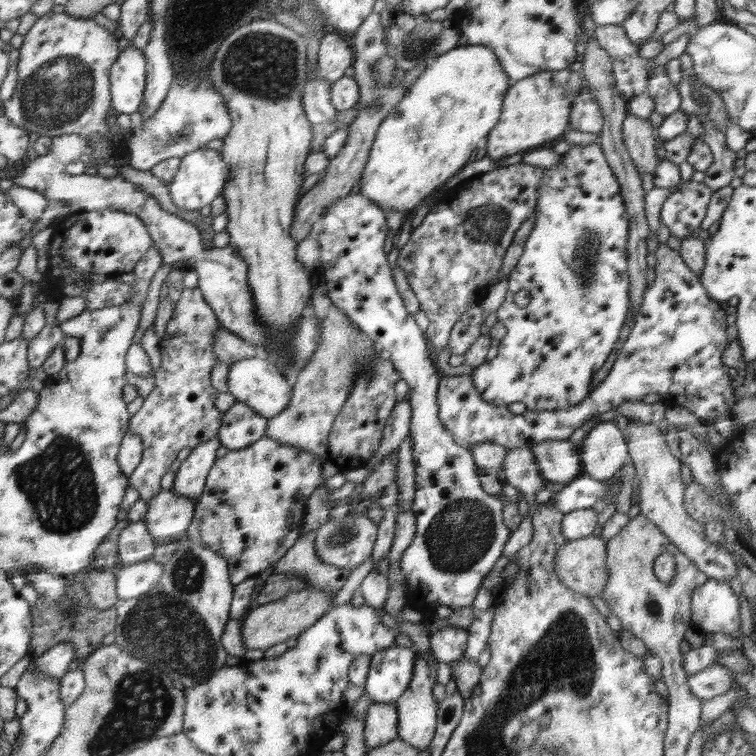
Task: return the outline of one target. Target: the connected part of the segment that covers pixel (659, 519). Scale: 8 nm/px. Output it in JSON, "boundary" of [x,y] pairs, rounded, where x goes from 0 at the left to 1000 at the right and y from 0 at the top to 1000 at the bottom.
{"boundary":[[[832,554],[829,569],[832,611],[837,612],[841,620],[840,631],[847,635],[847,680],[866,692],[893,718],[898,729],[910,735],[910,739],[931,755],[937,765],[964,771],[970,762],[975,762],[972,738],[962,728],[939,718],[931,706],[933,693],[918,688],[906,673],[906,642],[899,631],[902,608],[888,599],[881,578],[876,575],[872,563],[865,562],[864,558],[851,561]]]}

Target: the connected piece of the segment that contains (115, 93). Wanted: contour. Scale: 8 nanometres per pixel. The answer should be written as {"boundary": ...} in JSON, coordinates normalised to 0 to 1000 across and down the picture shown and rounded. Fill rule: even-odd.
{"boundary":[[[164,65],[147,91],[148,143],[160,151],[175,151],[189,135],[194,116],[194,75],[188,65]]]}

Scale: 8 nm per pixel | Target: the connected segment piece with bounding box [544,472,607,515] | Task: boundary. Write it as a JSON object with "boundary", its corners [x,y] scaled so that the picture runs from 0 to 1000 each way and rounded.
{"boundary":[[[775,624],[747,640],[741,651],[733,651],[730,660],[720,668],[733,668],[743,680],[762,673],[783,673],[803,653],[803,643]]]}

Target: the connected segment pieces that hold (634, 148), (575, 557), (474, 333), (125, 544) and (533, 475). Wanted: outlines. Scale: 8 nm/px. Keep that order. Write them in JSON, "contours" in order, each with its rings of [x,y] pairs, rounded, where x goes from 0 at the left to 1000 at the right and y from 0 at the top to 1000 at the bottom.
{"contours":[[[[829,149],[821,176],[835,213],[844,228],[865,230],[873,214],[868,208],[872,184],[860,160]]],[[[778,708],[737,728],[734,754],[741,767],[765,786],[794,790],[804,774],[803,717]]],[[[634,405],[622,406],[597,437],[595,466],[598,470],[614,470],[619,464],[619,460],[635,447],[635,433],[639,427],[638,410]]],[[[193,689],[173,690],[163,697],[161,704],[157,706],[159,745],[172,747],[200,739],[208,721],[205,712],[196,704]]],[[[690,591],[671,597],[663,636],[689,649],[700,669],[706,669],[712,651],[721,646],[722,634],[714,624],[706,599],[700,591]]]]}

